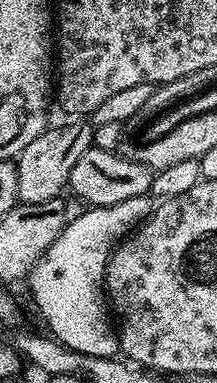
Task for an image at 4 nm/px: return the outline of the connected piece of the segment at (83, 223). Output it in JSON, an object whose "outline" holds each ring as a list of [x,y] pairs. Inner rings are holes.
{"outline":[[[149,195],[128,198],[128,202],[116,202],[107,208],[87,207],[87,212],[67,223],[56,242],[36,262],[28,277],[30,296],[43,322],[50,327],[49,335],[66,348],[96,358],[119,355],[118,334],[104,295],[106,267],[115,248],[150,217],[155,207]]]}

